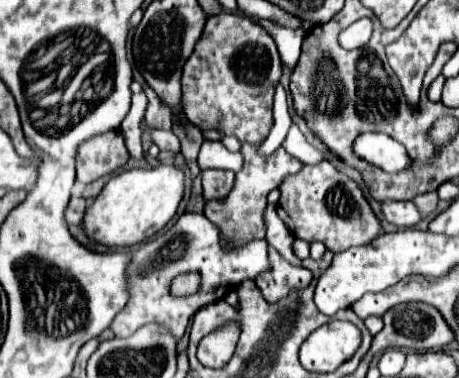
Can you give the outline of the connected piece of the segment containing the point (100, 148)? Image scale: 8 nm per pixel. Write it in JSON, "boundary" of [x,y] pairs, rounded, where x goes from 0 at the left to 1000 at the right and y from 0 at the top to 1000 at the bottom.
{"boundary":[[[257,344],[196,365],[170,392],[166,476],[179,487],[196,487],[218,466],[231,466],[270,439],[279,418],[283,407]]]}

